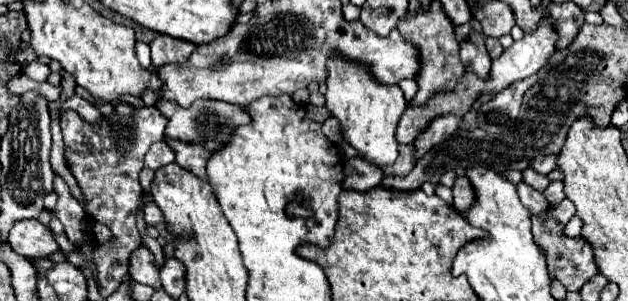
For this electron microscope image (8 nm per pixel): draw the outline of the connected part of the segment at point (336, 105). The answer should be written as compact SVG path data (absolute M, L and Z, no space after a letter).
M337 57L329 59L329 81L325 93L325 107L339 121L343 139L357 149L357 153L377 167L393 165L399 157L399 143L395 139L397 121L407 109L407 101L399 85L379 85L373 77L359 65L341 61Z

